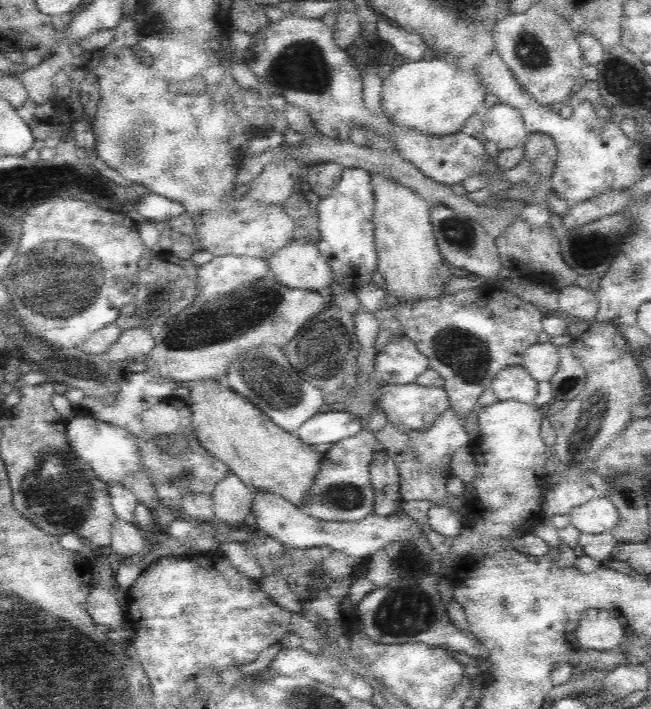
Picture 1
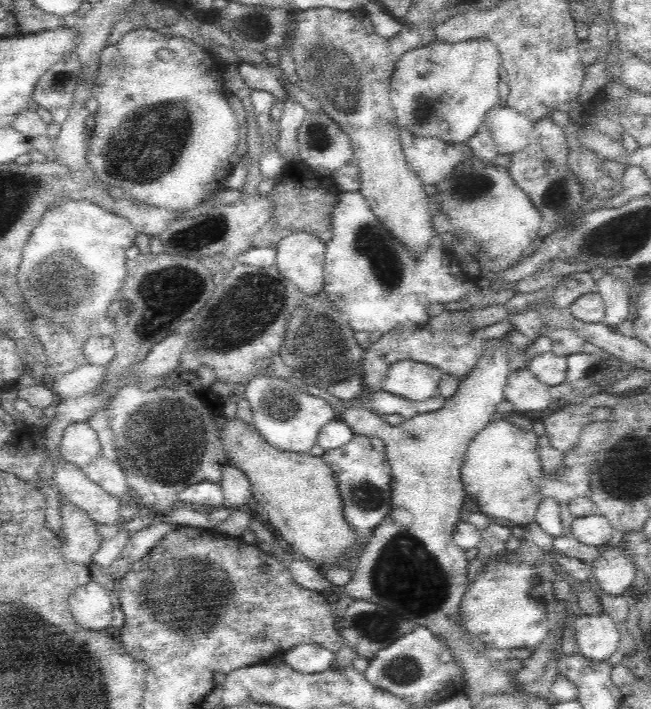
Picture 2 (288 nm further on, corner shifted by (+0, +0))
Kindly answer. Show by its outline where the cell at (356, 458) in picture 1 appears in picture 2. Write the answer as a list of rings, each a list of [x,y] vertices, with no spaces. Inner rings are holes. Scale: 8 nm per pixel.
[[[356,434],[348,444],[336,450],[328,450],[322,458],[328,462],[328,466],[332,466],[336,474],[344,518],[348,526],[354,528],[354,532],[358,534],[358,542],[366,546],[372,540],[374,530],[384,522],[384,518],[392,510],[392,466],[386,454],[376,452],[370,446],[370,438],[360,434]]]

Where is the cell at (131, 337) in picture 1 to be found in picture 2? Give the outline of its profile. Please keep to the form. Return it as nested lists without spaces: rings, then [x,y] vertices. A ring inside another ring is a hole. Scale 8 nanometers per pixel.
[[[96,364],[78,366],[72,372],[54,380],[52,390],[60,400],[62,398],[78,398],[78,396],[86,394],[88,390],[96,388],[98,384],[102,384],[108,376],[108,370],[110,370],[110,364],[108,366],[96,366]]]

